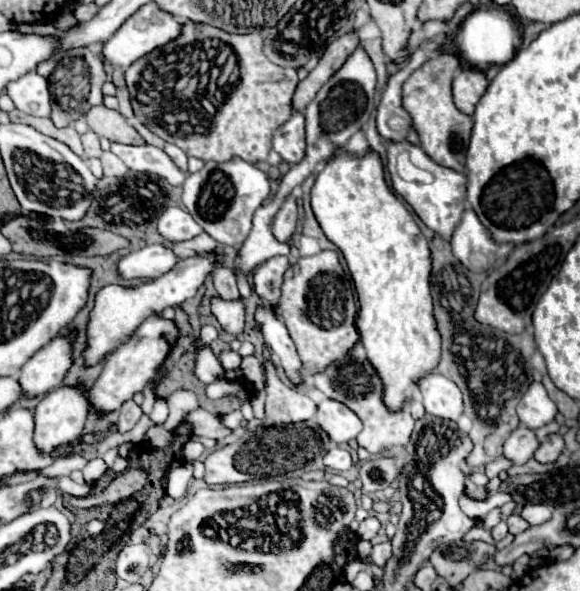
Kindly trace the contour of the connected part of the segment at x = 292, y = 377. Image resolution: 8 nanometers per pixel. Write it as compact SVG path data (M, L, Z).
M261 307L255 313L259 331L265 339L265 343L271 347L273 353L273 361L279 369L283 369L285 377L295 385L301 387L305 385L305 375L303 375L303 363L297 355L295 343L287 333L287 327L283 325L283 321L277 317L277 313L273 309Z

